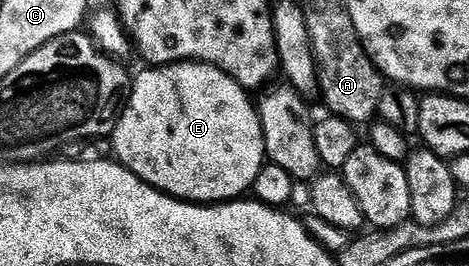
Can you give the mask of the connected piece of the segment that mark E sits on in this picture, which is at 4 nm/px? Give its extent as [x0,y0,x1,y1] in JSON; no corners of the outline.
[111,61,267,205]

